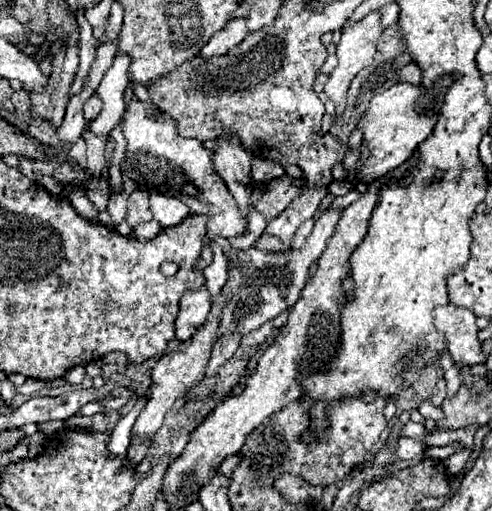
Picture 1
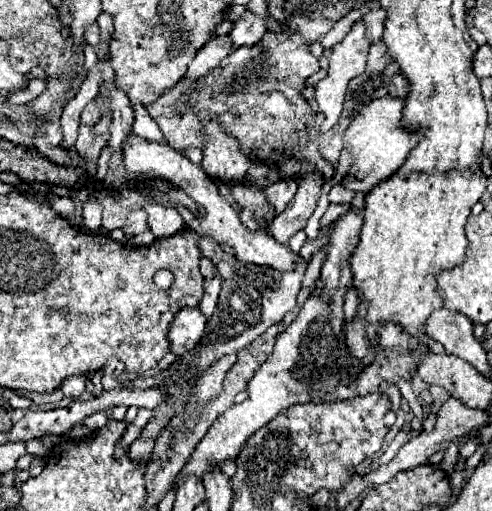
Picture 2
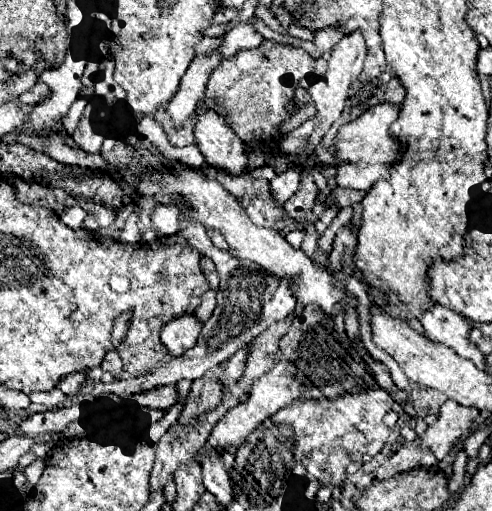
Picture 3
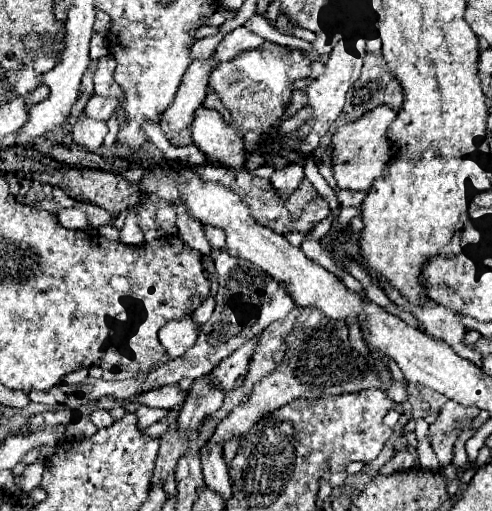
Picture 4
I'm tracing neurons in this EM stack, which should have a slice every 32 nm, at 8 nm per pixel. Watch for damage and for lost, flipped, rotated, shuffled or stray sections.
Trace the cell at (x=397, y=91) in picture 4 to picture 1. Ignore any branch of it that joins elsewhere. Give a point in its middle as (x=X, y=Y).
(x=411, y=75)

